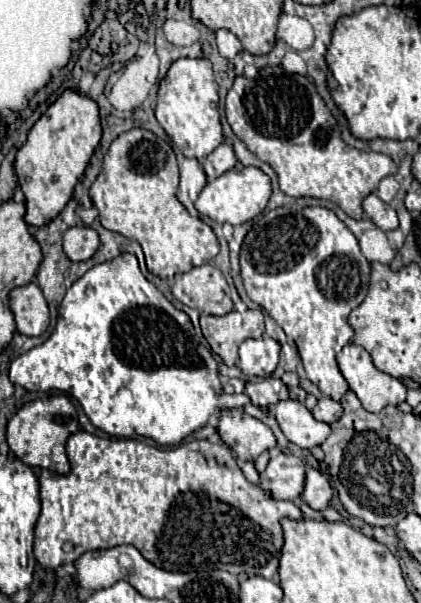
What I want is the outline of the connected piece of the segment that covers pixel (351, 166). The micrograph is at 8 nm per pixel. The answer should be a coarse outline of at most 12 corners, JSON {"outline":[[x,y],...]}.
{"outline":[[238,76],[226,118],[292,198],[362,200],[396,174],[348,146],[308,76]]}

